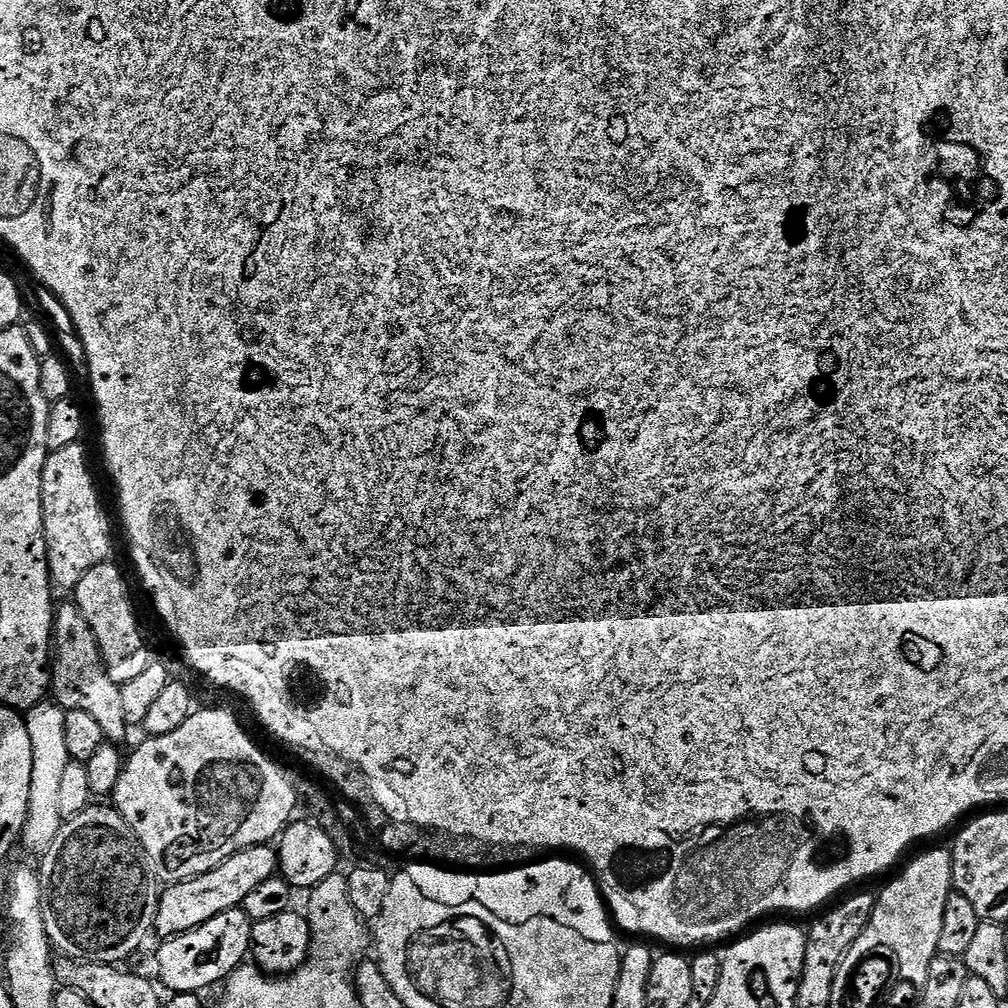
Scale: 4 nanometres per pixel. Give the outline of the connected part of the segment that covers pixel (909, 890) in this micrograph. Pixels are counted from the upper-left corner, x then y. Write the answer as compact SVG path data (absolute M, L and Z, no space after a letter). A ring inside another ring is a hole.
M947 847L936 848L920 856L897 880L875 897L872 916L859 929L864 940L884 940L884 952L896 952L894 962L904 964L901 981L908 982L915 976L931 972L938 956L938 938L942 932L942 914L946 914L946 898L953 891L952 853Z

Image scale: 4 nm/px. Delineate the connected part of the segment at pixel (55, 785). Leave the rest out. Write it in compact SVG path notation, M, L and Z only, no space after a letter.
M48 698L26 712L24 725L30 736L30 746L34 750L34 774L30 774L30 802L22 833L22 844L24 840L24 848L28 852L48 852L50 846L54 846L54 838L58 838L60 827L66 823L58 811L62 773L70 763L66 754L65 715L65 709Z

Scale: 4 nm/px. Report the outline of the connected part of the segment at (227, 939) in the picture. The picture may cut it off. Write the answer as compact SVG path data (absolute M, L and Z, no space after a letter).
M243 907L231 908L229 912L218 914L218 918L210 918L202 926L194 930L182 933L181 936L173 936L165 939L164 944L156 952L156 972L160 975L159 983L169 989L169 993L195 992L203 993L203 988L212 988L216 983L227 981L228 977L241 967L249 959L250 949L252 947L252 925L248 915L244 913Z

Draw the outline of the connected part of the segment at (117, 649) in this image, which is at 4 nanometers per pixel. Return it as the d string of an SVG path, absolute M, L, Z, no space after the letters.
M112 562L94 566L94 570L87 572L74 589L74 603L94 634L96 645L100 647L100 659L104 661L109 678L119 685L138 678L138 674L148 668L150 657L144 645L144 636L140 633L140 624L136 621L136 612L132 609L132 596L128 593L128 584L123 574Z

